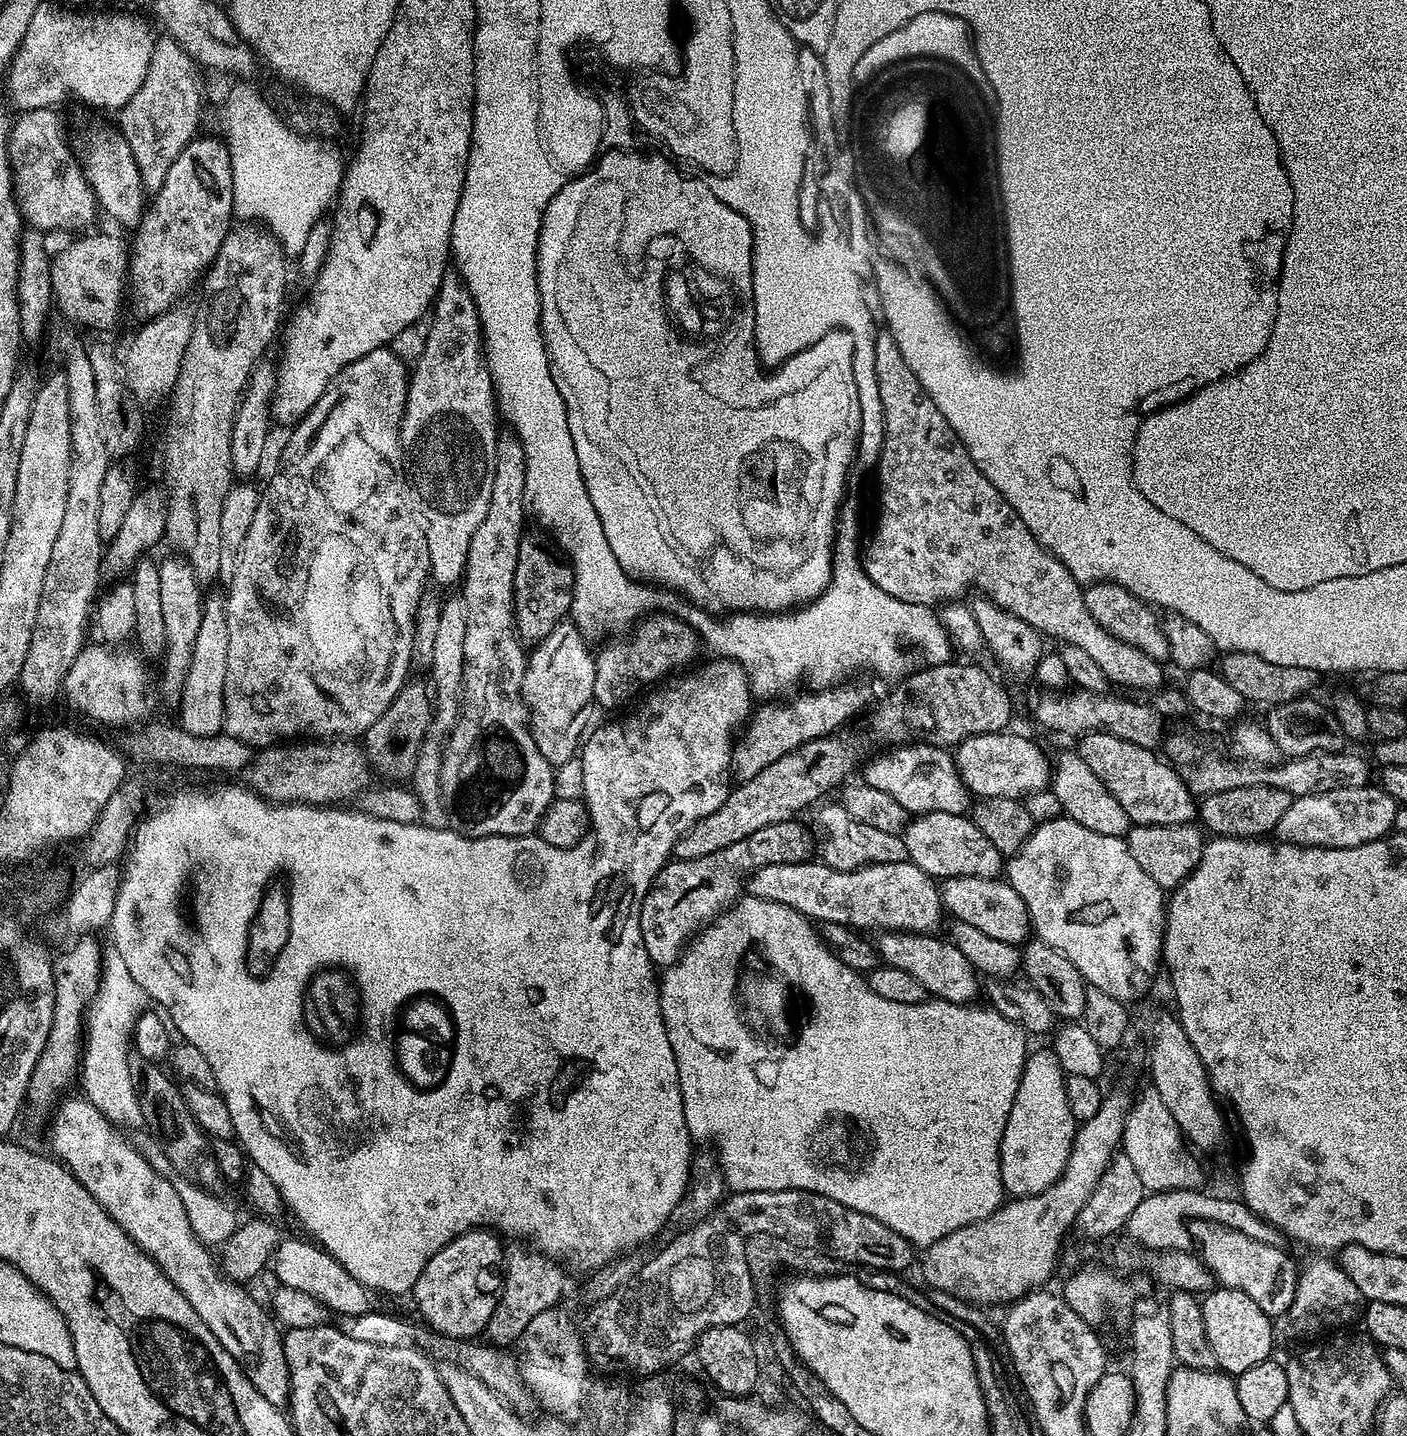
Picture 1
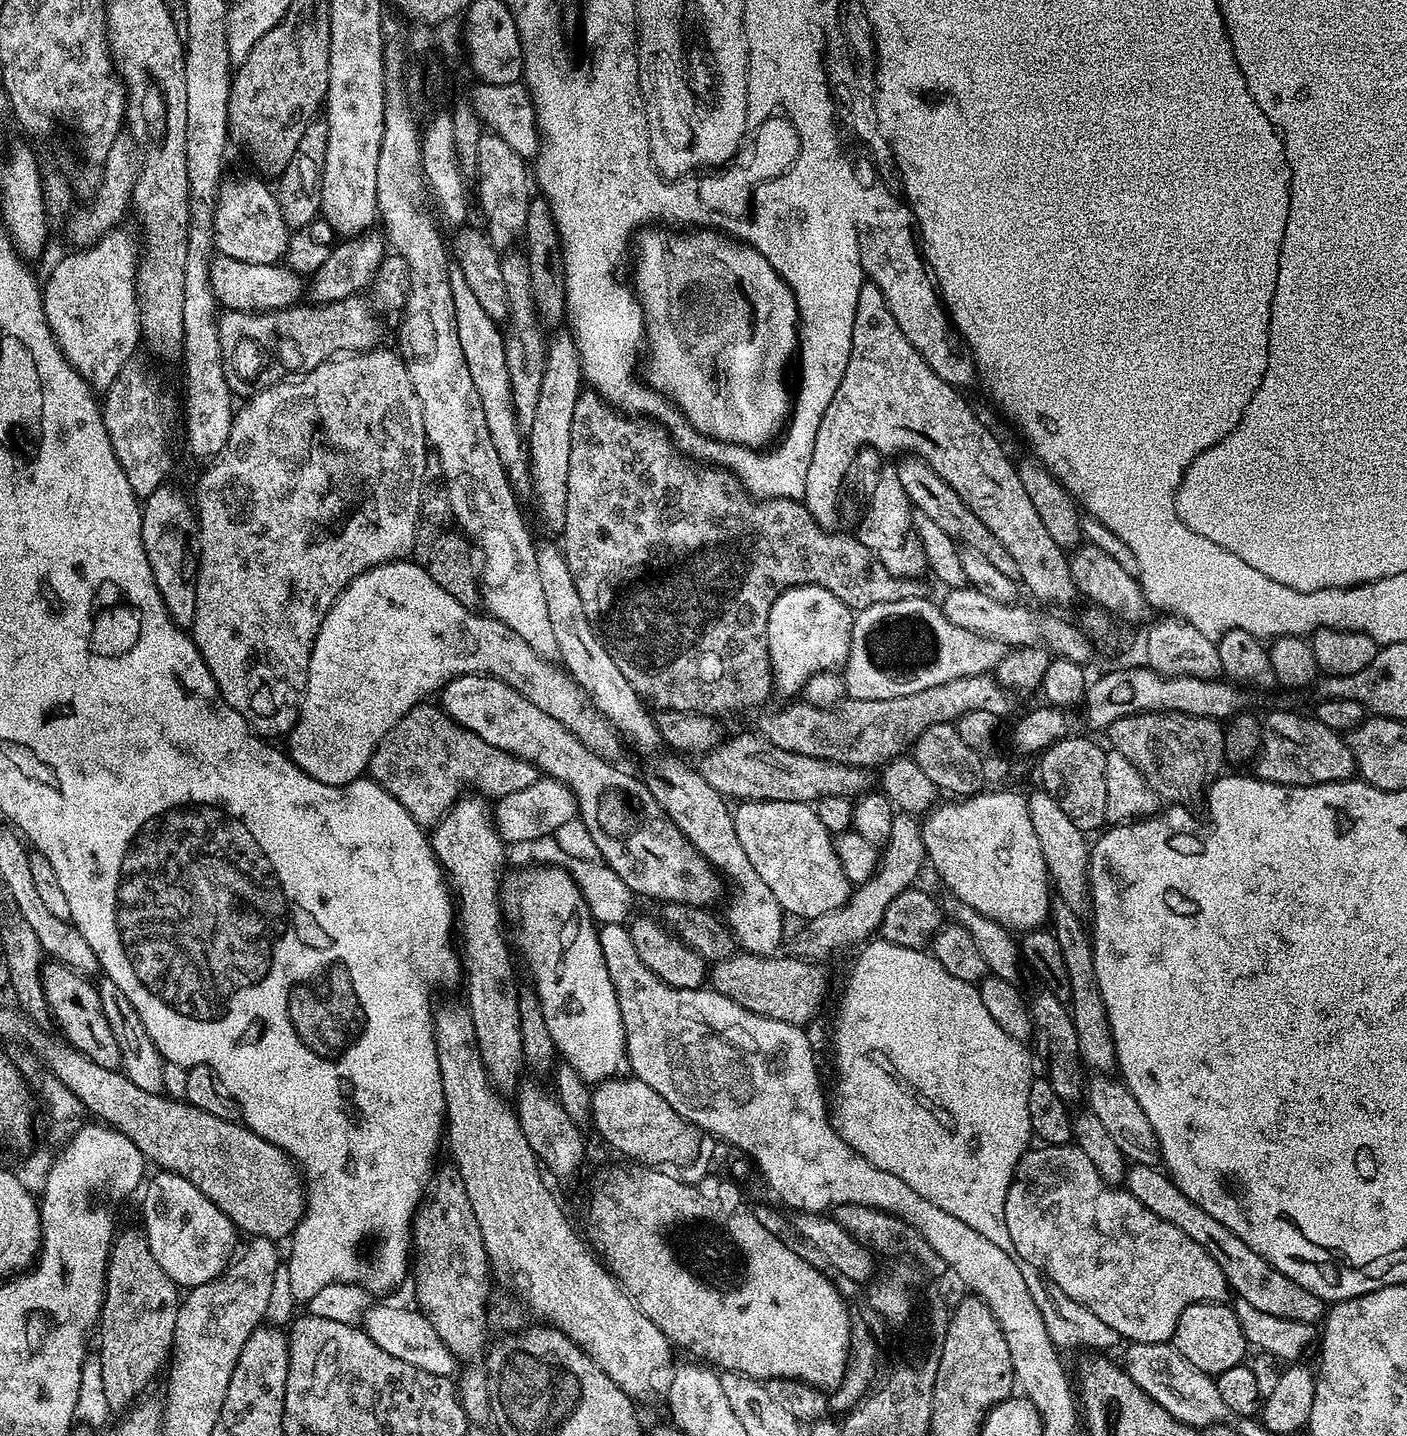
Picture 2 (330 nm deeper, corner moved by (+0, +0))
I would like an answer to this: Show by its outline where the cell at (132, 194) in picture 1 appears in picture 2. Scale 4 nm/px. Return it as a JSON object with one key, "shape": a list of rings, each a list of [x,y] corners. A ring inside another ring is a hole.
{"shape":[[[213,255],[209,266],[210,284],[217,305],[230,312],[271,312],[277,308],[291,308],[305,291],[301,273],[287,266],[240,262],[238,258]]]}

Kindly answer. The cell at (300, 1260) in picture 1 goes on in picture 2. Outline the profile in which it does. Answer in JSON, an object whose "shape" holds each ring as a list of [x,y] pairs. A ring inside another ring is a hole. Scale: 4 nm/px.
{"shape":[[[160,1170],[155,1174],[157,1176],[153,1180],[151,1177],[143,1189],[142,1223],[154,1262],[158,1262],[164,1273],[184,1290],[217,1280],[237,1255],[236,1225],[210,1202],[210,1198],[206,1198],[206,1194],[202,1194],[202,1190],[198,1190],[198,1186],[194,1186],[194,1182],[186,1182],[186,1178],[173,1172]]]}

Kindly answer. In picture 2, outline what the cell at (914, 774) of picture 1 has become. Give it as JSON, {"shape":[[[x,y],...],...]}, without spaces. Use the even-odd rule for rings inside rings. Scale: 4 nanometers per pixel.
{"shape":[[[797,584],[788,588],[776,599],[768,619],[768,657],[772,663],[772,687],[788,698],[796,698],[803,693],[809,678],[822,671],[843,669],[850,654],[852,641],[853,609],[848,608],[841,600],[834,598],[830,590],[817,584]]]}

